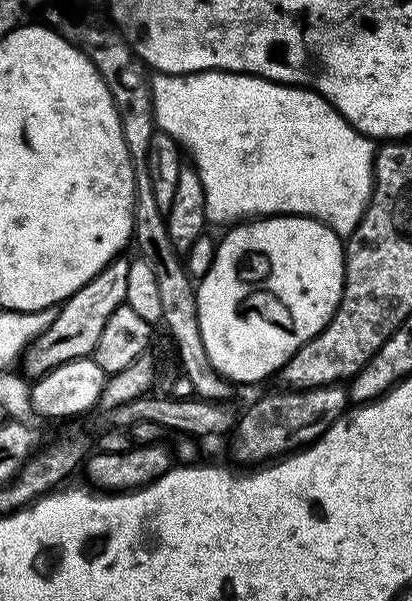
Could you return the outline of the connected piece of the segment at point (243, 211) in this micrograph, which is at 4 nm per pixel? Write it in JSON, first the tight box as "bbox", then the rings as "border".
{"bbox":[151,70,377,238],"border":[[[213,70],[210,72],[185,72],[182,76],[169,76],[166,72],[156,72],[151,77],[152,119],[155,127],[168,132],[181,145],[185,153],[192,155],[191,167],[196,169],[198,178],[202,178],[202,190],[206,190],[206,214],[209,225],[224,224],[232,226],[237,222],[247,222],[253,218],[269,216],[311,216],[331,228],[337,236],[347,238],[358,226],[362,214],[368,209],[372,197],[374,173],[376,171],[377,149],[369,137],[363,136],[354,126],[350,126],[344,117],[338,114],[329,100],[319,96],[315,90],[304,86],[278,84],[275,80],[266,80],[263,76],[250,76],[239,72]]]}

